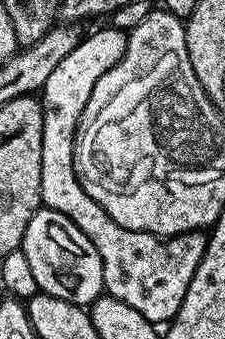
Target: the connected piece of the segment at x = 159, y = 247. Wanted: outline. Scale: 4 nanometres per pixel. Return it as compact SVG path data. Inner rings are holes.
M121 28L98 29L94 34L83 36L82 42L71 53L64 55L64 60L56 66L56 71L48 75L40 90L42 102L42 158L40 159L40 191L42 192L42 205L52 211L60 211L60 215L68 215L88 239L100 251L100 259L104 267L104 289L109 296L128 303L128 307L136 307L144 319L155 323L168 323L180 311L180 303L184 303L184 295L188 291L188 283L192 283L192 275L196 275L196 267L200 267L200 259L206 250L207 234L202 231L181 233L175 237L157 237L155 233L141 233L120 227L120 223L113 221L84 191L78 181L74 170L74 137L80 132L82 125L82 112L92 95L92 87L102 78L109 69L116 67L126 54L127 34Z

